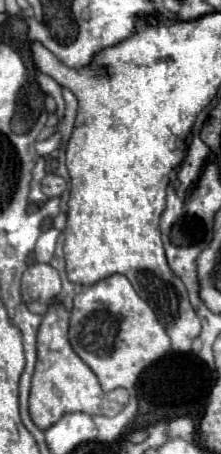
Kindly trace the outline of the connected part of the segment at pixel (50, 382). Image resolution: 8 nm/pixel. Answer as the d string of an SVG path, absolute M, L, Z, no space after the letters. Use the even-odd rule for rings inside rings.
M53 302L39 326L39 334L37 334L39 362L35 366L35 374L31 380L31 396L29 396L31 418L43 430L69 412L87 412L91 416L93 414L115 416L117 412L123 410L125 402L129 400L127 390L113 390L113 392L101 390L93 370L71 348L67 330L69 330L69 310L61 302Z

